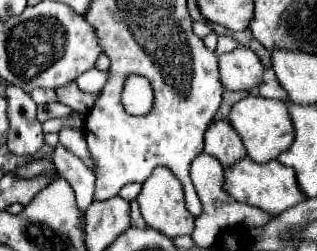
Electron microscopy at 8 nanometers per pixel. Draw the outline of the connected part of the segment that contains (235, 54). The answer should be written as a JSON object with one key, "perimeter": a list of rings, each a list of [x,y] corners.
{"perimeter":[[[237,46],[233,52],[219,56],[219,72],[227,90],[255,90],[263,64],[253,50]]]}

